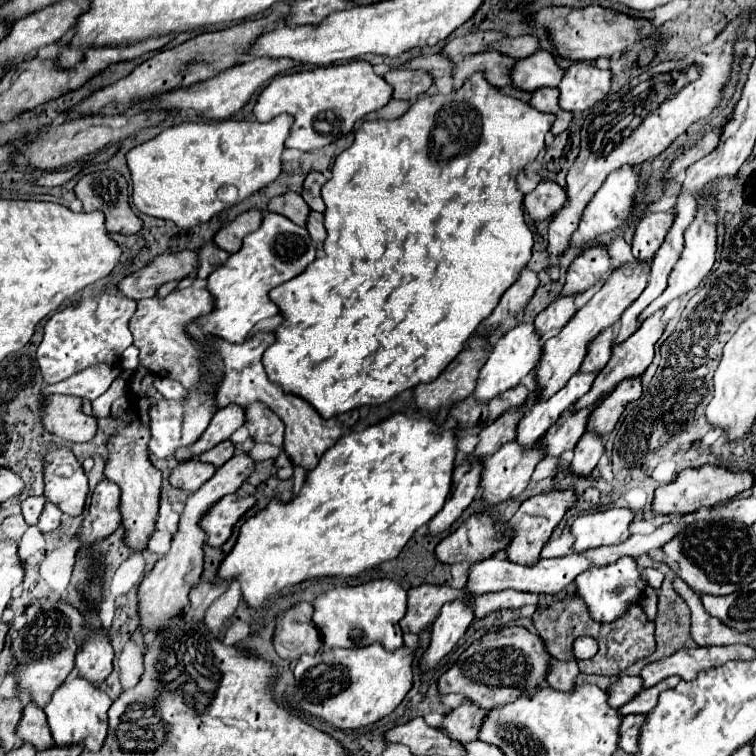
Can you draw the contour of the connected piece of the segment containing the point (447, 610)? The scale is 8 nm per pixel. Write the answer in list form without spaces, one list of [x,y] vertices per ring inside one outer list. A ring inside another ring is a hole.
[[[461,601],[445,603],[437,621],[431,627],[431,643],[419,661],[419,671],[431,671],[457,645],[471,625],[473,615]]]

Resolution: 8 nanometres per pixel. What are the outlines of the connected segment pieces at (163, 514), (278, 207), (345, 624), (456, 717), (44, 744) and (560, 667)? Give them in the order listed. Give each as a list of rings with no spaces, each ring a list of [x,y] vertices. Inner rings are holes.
[[[161,501],[159,517],[157,517],[157,529],[159,529],[159,531],[167,531],[167,533],[175,535],[177,525],[179,525],[179,513],[175,513],[175,511],[173,511],[173,507],[171,507],[171,503],[169,503],[169,501]]]
[[[285,193],[281,197],[275,197],[269,201],[269,211],[273,213],[279,213],[279,215],[285,215],[289,217],[293,223],[297,223],[299,227],[305,227],[307,223],[307,215],[309,215],[309,207],[307,203],[303,201],[303,197],[299,193]]]
[[[393,579],[369,581],[359,587],[337,587],[317,597],[313,603],[313,621],[321,631],[323,643],[327,647],[357,649],[381,643],[387,651],[397,651],[403,647],[403,631],[399,621],[407,613],[407,591]]]
[[[467,701],[465,705],[449,713],[441,723],[441,727],[453,739],[459,739],[461,743],[471,743],[479,739],[479,731],[483,727],[483,719],[487,717],[487,713],[489,713],[487,709],[479,707],[473,701]]]
[[[31,703],[23,709],[23,717],[17,725],[17,737],[25,743],[31,743],[37,751],[45,751],[53,747],[53,739],[51,739],[43,709]]]
[[[553,659],[551,671],[547,675],[547,683],[557,691],[573,691],[579,675],[579,667],[575,663],[563,663]]]

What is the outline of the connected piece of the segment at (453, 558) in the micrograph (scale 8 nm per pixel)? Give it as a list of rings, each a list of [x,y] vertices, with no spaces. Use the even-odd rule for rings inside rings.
[[[487,513],[471,515],[455,533],[441,539],[435,547],[435,557],[445,565],[485,561],[505,549],[507,539],[509,535],[505,531],[497,531],[493,517]]]

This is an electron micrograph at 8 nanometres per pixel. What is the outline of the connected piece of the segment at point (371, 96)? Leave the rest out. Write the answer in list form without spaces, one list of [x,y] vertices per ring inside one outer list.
[[[355,59],[349,63],[319,67],[315,71],[299,71],[275,77],[261,91],[253,113],[257,121],[267,121],[281,113],[293,115],[295,123],[291,127],[287,147],[315,151],[319,147],[329,145],[331,135],[347,135],[361,117],[385,107],[391,95],[393,87],[381,75],[375,73],[373,65]]]

